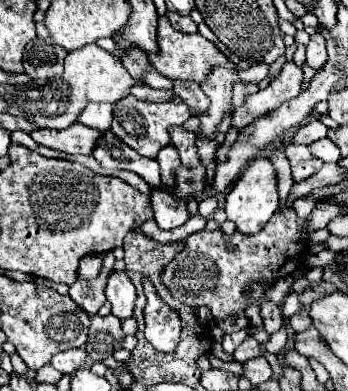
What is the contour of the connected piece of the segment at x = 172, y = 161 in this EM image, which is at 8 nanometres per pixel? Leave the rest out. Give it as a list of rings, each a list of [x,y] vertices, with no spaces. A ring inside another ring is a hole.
[[[167,145],[159,151],[157,155],[157,163],[161,165],[161,181],[165,183],[165,187],[169,191],[173,191],[173,179],[175,179],[175,171],[177,167],[181,165],[179,163],[179,155],[177,155],[177,149],[173,145]]]

